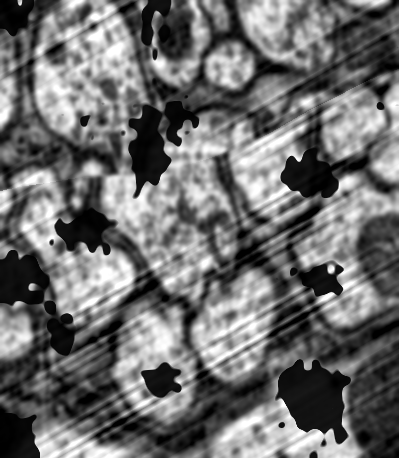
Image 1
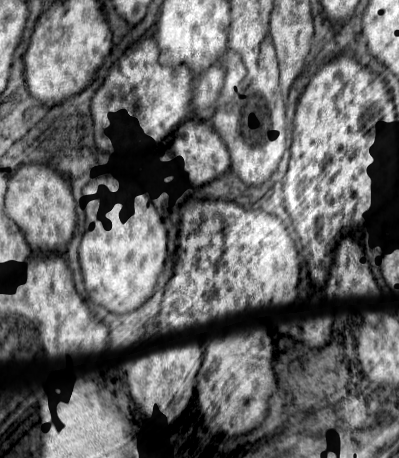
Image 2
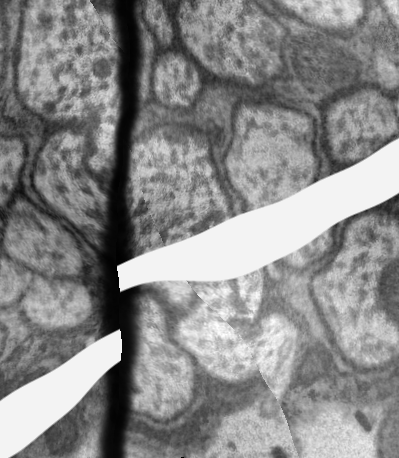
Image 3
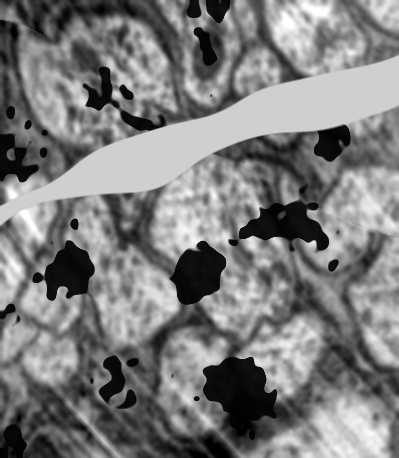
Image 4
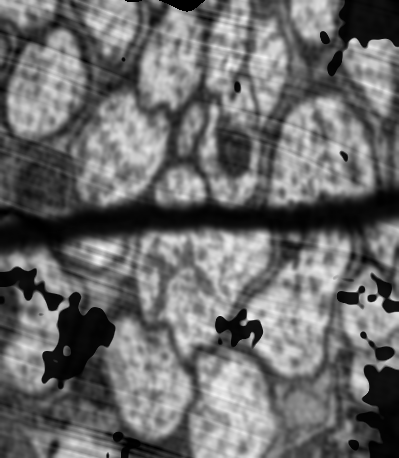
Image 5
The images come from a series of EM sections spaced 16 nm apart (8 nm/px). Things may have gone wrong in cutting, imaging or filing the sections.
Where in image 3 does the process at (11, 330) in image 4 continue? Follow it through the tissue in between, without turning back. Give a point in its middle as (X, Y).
(10, 278)

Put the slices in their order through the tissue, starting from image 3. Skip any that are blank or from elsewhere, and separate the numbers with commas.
3, 5, 1, 4, 2

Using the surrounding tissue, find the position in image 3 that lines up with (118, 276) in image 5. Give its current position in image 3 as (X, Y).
(280, 280)

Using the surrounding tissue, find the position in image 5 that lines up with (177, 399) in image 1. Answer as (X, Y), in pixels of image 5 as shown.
(210, 457)

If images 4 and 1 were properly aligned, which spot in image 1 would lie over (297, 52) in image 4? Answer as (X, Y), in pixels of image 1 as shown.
(270, 42)

